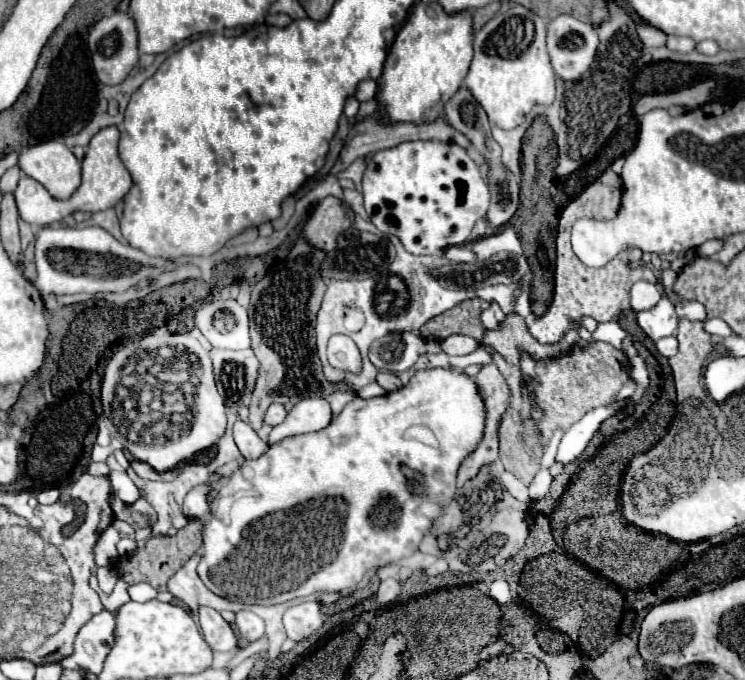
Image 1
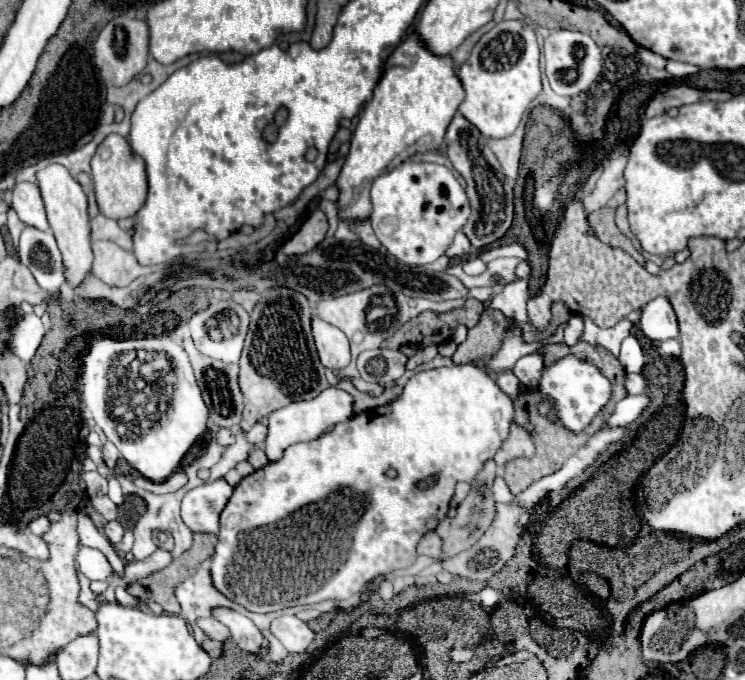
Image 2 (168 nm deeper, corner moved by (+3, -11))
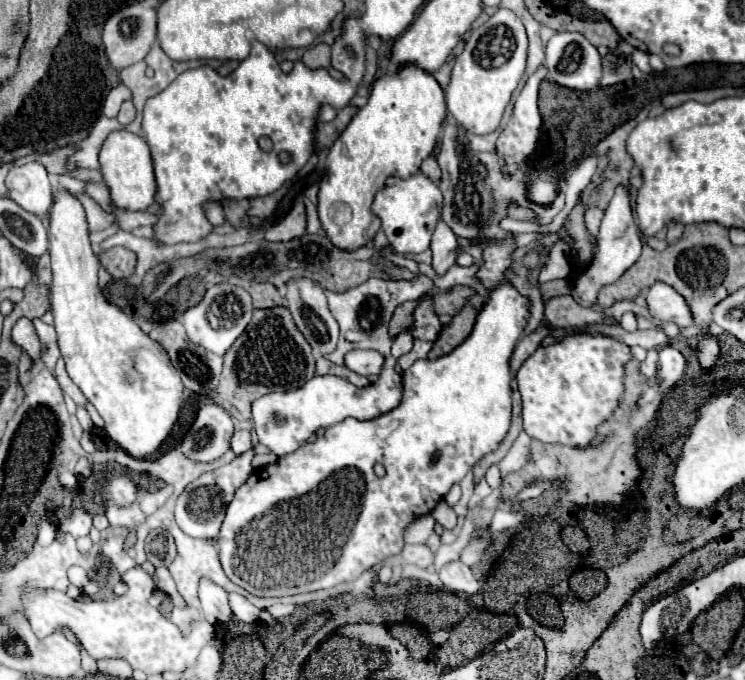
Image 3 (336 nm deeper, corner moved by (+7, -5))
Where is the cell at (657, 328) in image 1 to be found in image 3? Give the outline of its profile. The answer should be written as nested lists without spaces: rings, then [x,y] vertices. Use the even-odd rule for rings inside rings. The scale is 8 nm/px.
[[[656,282],[646,296],[646,304],[648,304],[648,312],[650,316],[660,322],[674,322],[680,328],[692,326],[692,314],[688,310],[688,304],[684,302],[684,298],[680,294],[676,294],[676,290],[672,290],[672,286],[664,284],[664,282]]]

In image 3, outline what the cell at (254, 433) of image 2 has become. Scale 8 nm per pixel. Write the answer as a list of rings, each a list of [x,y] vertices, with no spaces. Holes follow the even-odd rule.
[[[236,430],[232,436],[232,450],[236,454],[244,454],[246,450],[252,448],[252,436],[250,430]]]

